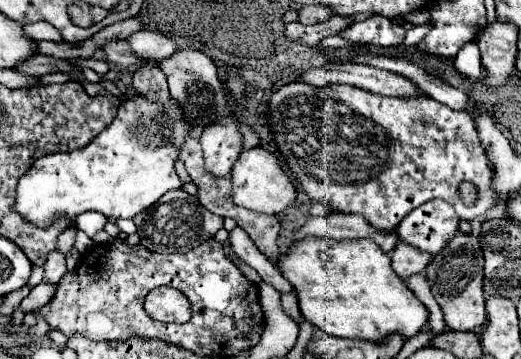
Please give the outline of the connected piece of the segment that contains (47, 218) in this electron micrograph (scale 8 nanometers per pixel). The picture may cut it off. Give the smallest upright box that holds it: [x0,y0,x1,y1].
[17,96,193,228]

